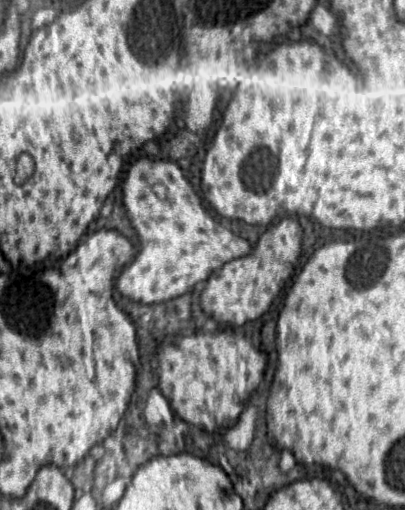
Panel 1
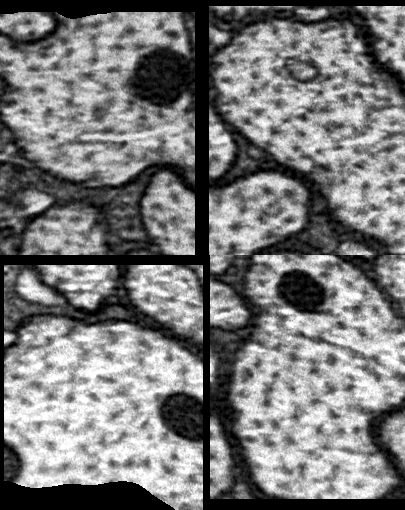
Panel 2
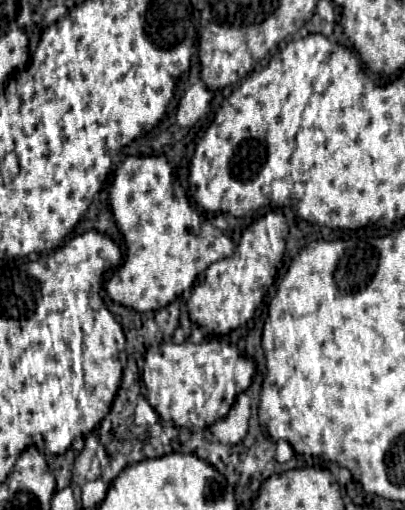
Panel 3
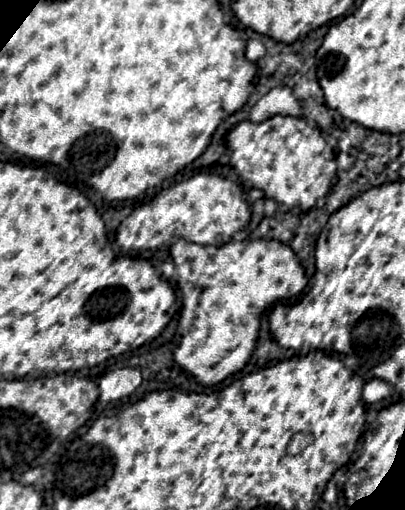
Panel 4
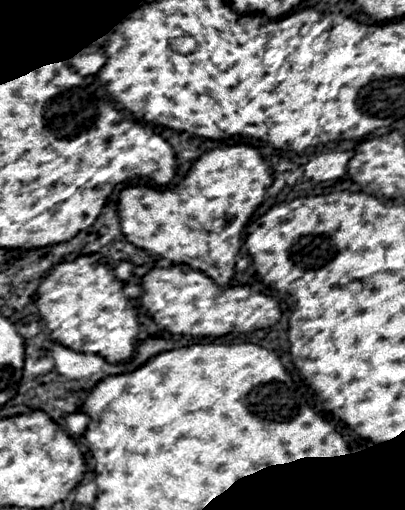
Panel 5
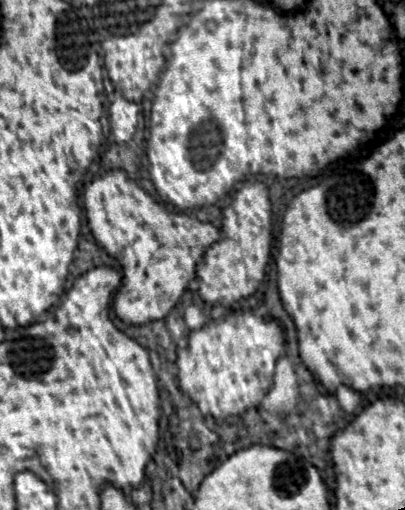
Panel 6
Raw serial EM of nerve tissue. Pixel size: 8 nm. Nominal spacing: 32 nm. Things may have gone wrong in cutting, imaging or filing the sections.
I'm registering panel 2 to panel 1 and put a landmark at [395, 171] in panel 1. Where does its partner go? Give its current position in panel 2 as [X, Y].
[292, 426]

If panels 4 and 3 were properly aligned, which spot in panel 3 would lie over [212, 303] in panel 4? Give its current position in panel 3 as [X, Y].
[170, 223]

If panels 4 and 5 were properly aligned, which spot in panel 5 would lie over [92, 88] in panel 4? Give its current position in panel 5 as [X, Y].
[247, 461]

